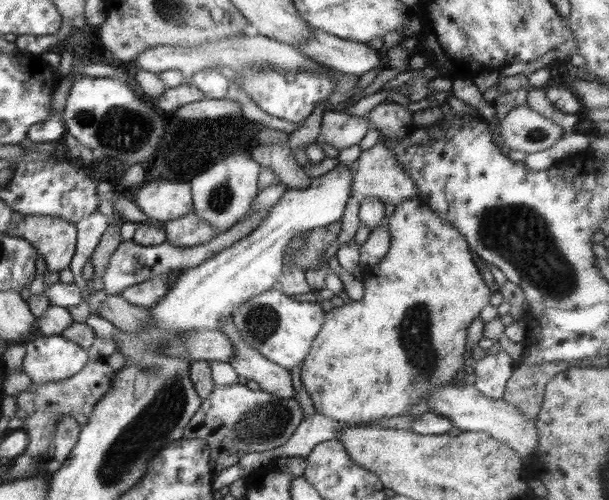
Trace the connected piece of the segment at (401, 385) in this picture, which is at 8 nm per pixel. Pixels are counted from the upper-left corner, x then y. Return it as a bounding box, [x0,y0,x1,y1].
[301,200,492,424]

